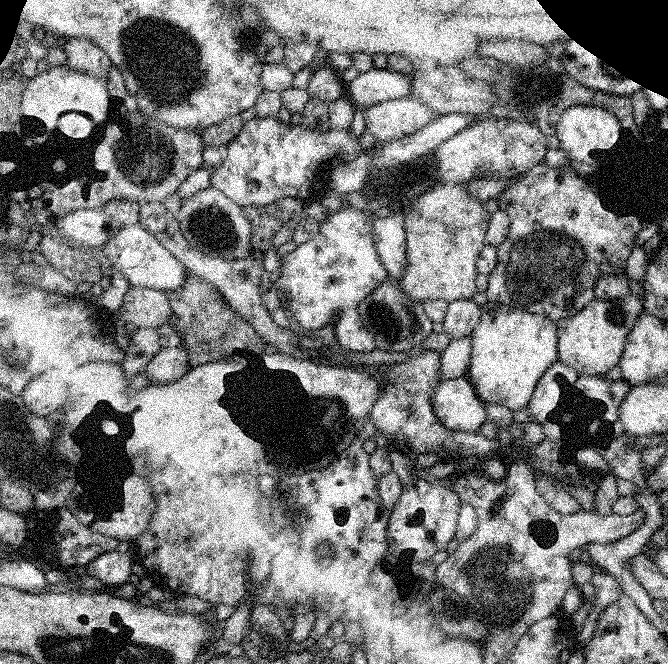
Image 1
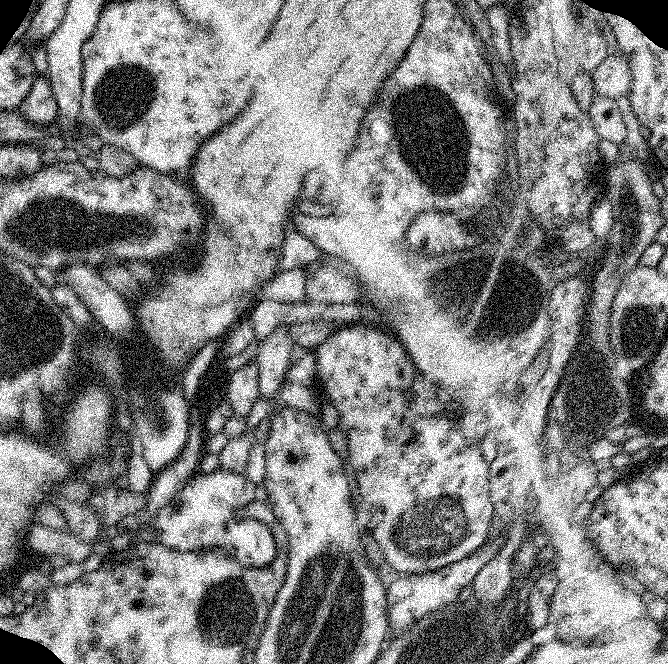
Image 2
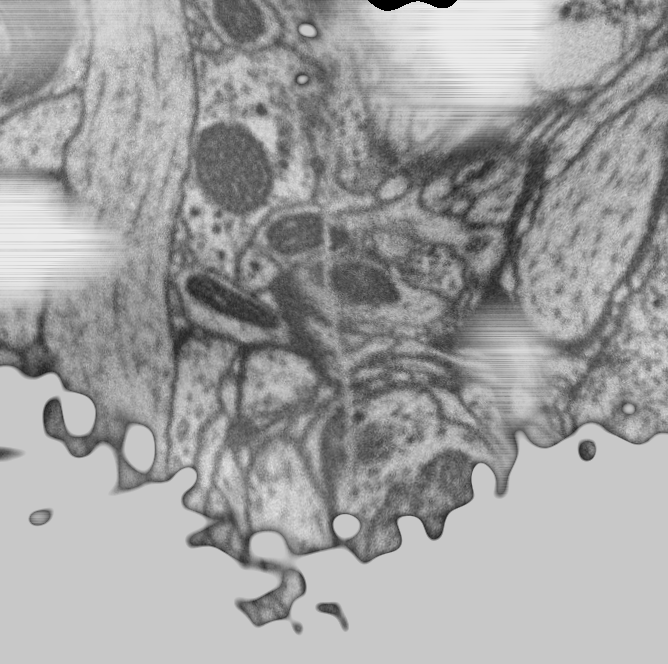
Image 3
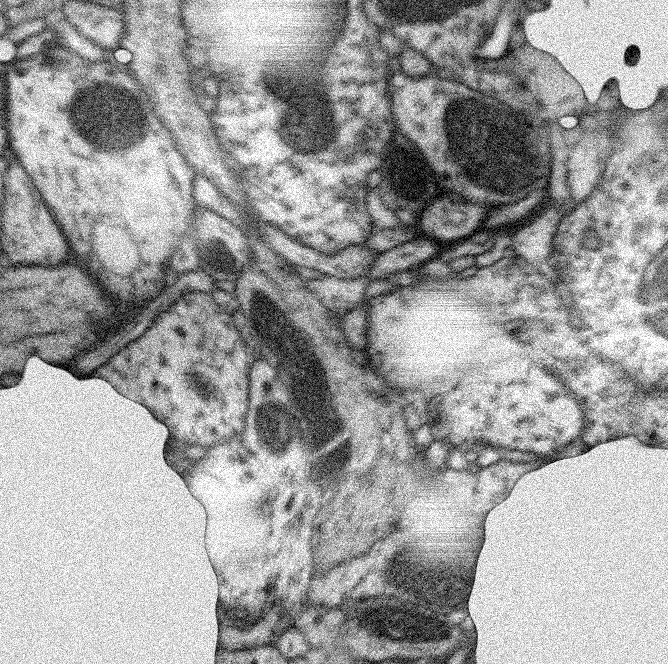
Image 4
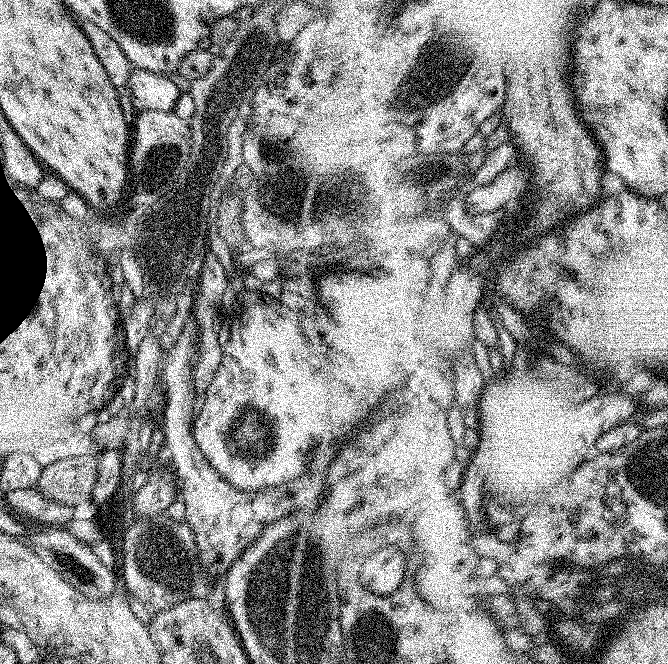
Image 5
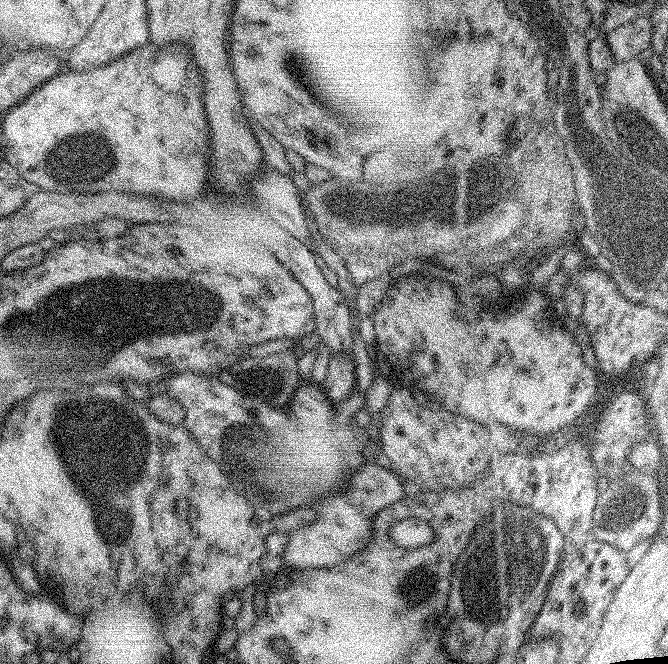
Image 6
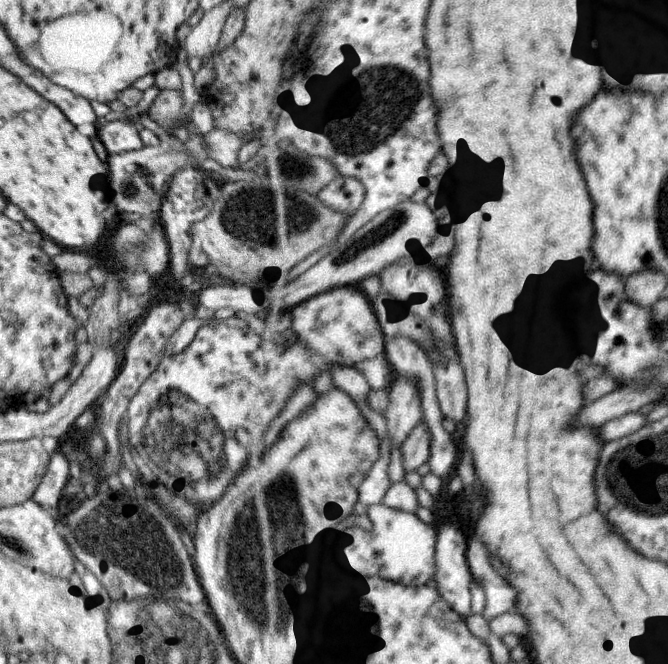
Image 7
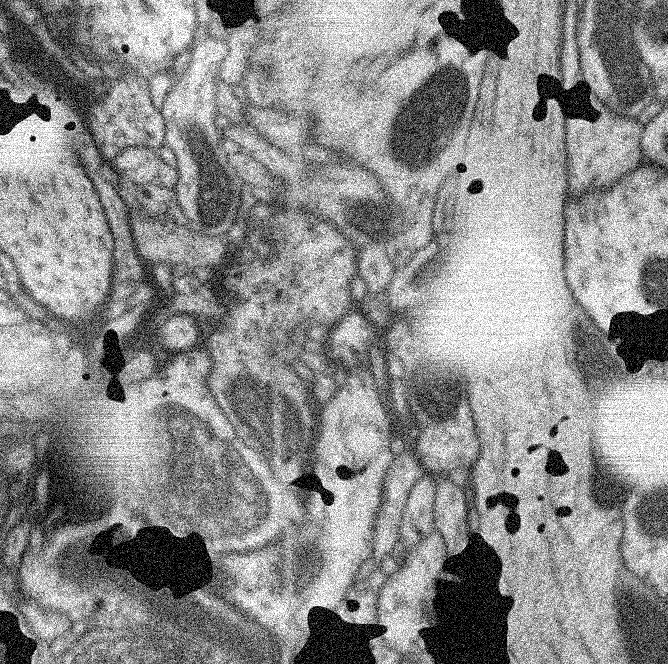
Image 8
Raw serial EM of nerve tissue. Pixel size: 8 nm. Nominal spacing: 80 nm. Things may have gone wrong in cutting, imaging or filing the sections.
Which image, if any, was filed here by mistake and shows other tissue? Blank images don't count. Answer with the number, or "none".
1

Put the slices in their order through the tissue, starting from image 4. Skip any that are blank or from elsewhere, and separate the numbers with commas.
4, 6, 5, 2, 7, 3, 8

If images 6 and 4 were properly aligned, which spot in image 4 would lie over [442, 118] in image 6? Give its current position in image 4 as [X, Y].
[248, 470]

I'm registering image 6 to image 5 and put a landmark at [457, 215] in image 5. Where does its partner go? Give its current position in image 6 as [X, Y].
[335, 254]

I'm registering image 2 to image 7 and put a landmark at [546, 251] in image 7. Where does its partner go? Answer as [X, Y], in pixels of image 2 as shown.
[217, 192]

